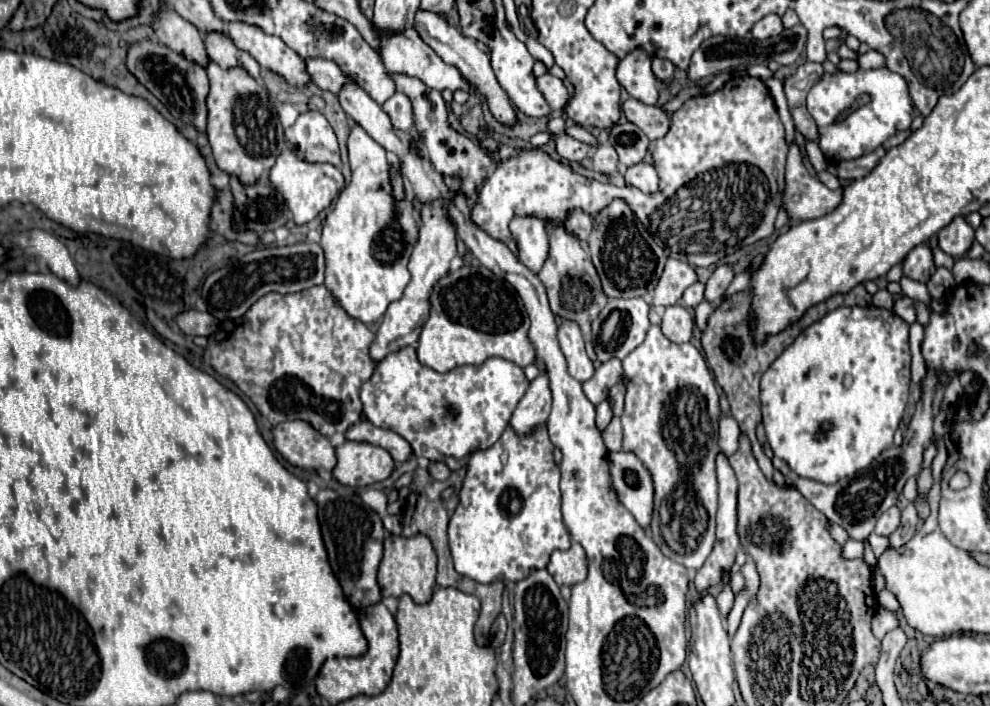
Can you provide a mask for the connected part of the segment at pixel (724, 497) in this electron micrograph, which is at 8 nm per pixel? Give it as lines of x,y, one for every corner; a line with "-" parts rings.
720,453
716,459
716,473
718,473
718,483
720,483
720,501
718,501
718,515
716,515
716,543
714,549
704,563
704,567
696,573
694,577
694,587
696,593
706,593
710,587
720,585
724,581
724,573
728,573
734,565
736,559
736,549
740,547
740,535
738,535
738,481
736,475
728,463
728,459

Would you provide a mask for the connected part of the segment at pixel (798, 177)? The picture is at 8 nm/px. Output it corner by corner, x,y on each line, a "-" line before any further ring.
796,141
790,143
788,163
786,163
786,189
782,195
782,209
786,209
790,221
798,223
798,221
808,221
808,219
818,219
818,217
834,211
840,201
842,201
842,189
830,191
820,179
812,177
802,163
800,147
796,145

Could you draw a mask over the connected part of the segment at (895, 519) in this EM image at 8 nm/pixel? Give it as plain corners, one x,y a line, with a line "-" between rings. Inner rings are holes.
890,507
876,523
876,535
882,535
882,537
890,537
900,525
900,511
898,507

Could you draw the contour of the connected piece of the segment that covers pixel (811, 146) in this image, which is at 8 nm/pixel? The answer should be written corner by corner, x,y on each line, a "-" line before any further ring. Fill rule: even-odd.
807,140
805,149
806,155
816,172
820,172
828,168
829,162
824,157
816,143

